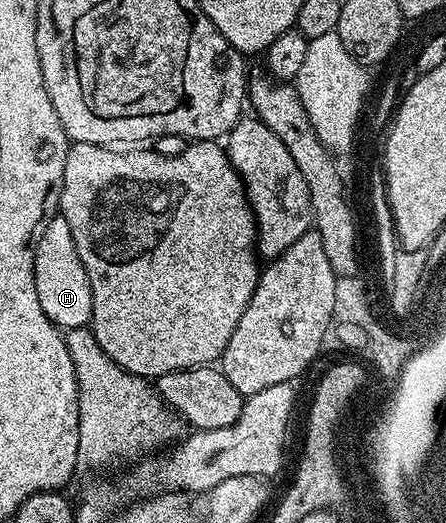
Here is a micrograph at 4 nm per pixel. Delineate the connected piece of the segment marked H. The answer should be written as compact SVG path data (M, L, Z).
M62 215L52 216L34 246L34 286L46 317L63 331L86 328L92 317L92 287L89 286L89 275L85 275L85 263L81 263L81 255L77 255L73 235L69 235L69 223L65 223Z

